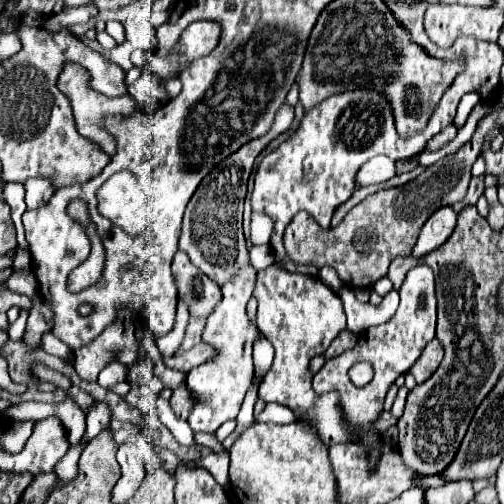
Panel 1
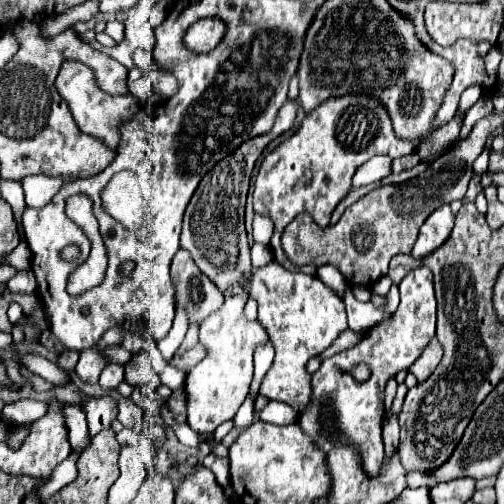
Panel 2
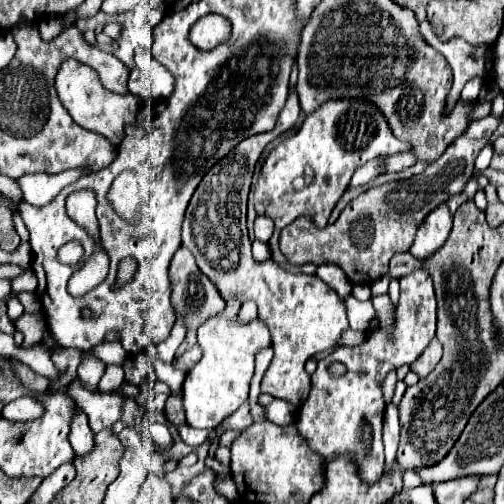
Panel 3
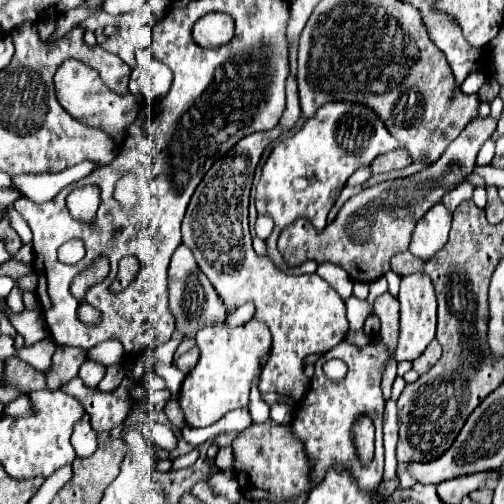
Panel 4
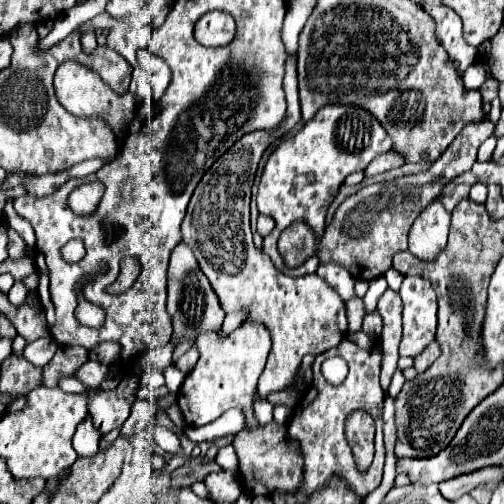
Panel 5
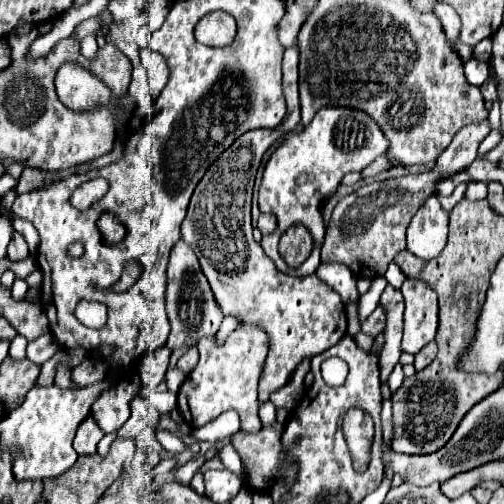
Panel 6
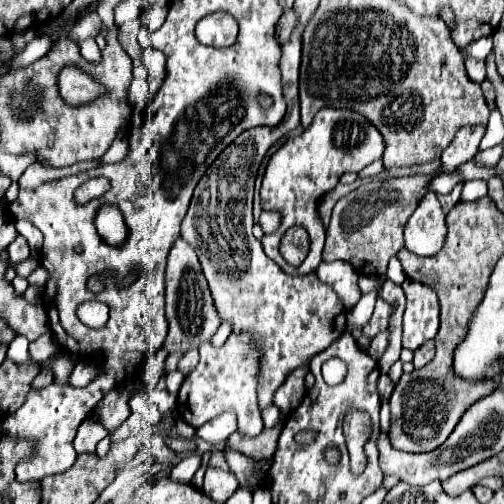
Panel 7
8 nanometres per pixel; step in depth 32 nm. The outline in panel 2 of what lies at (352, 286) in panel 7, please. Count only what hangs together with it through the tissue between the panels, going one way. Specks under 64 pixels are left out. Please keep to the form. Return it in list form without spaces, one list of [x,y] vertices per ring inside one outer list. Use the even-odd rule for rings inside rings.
[[[320,266],[318,268],[318,278],[330,286],[338,296],[344,296],[344,292],[348,290],[348,282],[344,282],[344,276],[340,276],[340,270],[336,270],[334,266]]]

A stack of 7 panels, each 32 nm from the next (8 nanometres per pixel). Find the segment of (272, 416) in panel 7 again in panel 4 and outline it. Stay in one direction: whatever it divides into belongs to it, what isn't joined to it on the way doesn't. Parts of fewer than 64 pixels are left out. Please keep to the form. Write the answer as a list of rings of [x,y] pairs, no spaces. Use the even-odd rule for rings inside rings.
[[[259,376],[254,381],[250,392],[249,410],[252,420],[255,423],[264,423],[270,419],[270,406],[261,399],[261,394],[258,389]]]

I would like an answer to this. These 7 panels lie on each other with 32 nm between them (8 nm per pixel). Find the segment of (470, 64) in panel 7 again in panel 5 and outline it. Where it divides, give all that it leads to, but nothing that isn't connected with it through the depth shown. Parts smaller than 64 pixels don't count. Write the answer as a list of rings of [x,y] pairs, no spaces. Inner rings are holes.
[[[482,60],[472,62],[464,72],[464,84],[468,84],[468,88],[480,88],[486,78],[488,78],[488,66]]]

